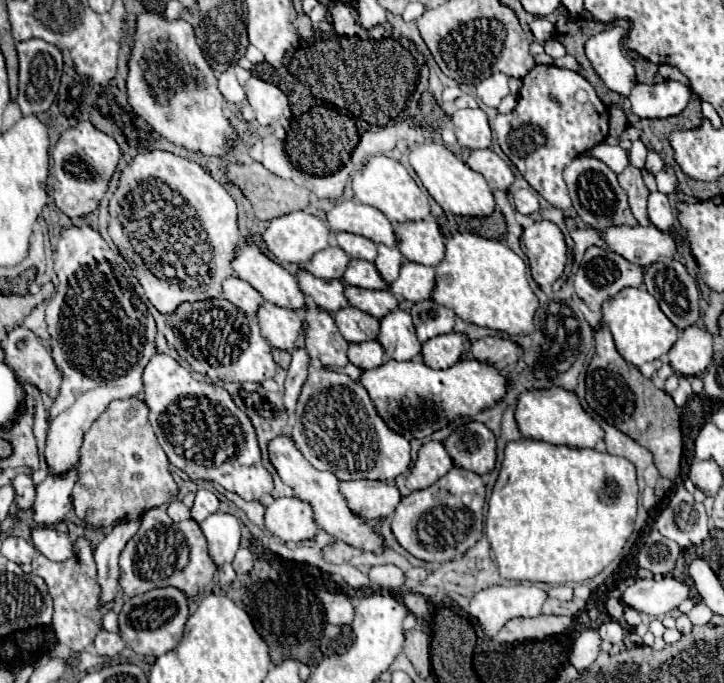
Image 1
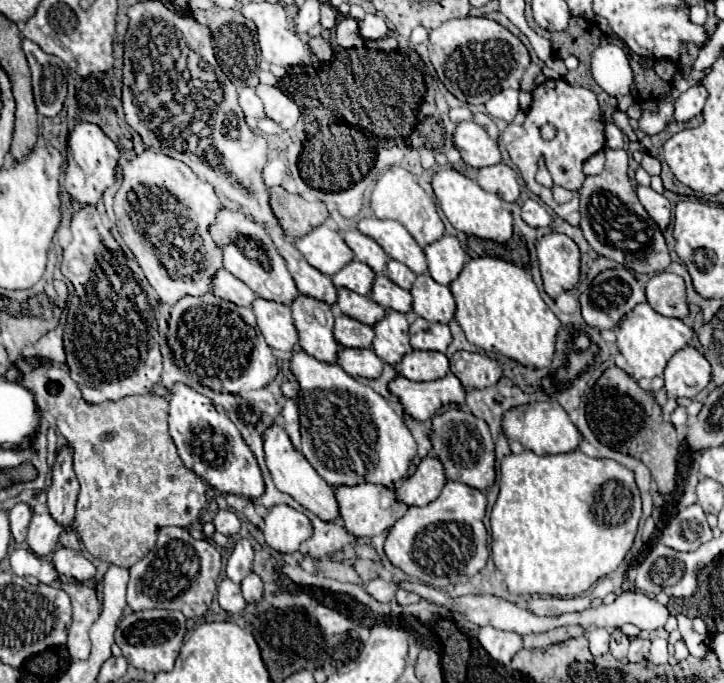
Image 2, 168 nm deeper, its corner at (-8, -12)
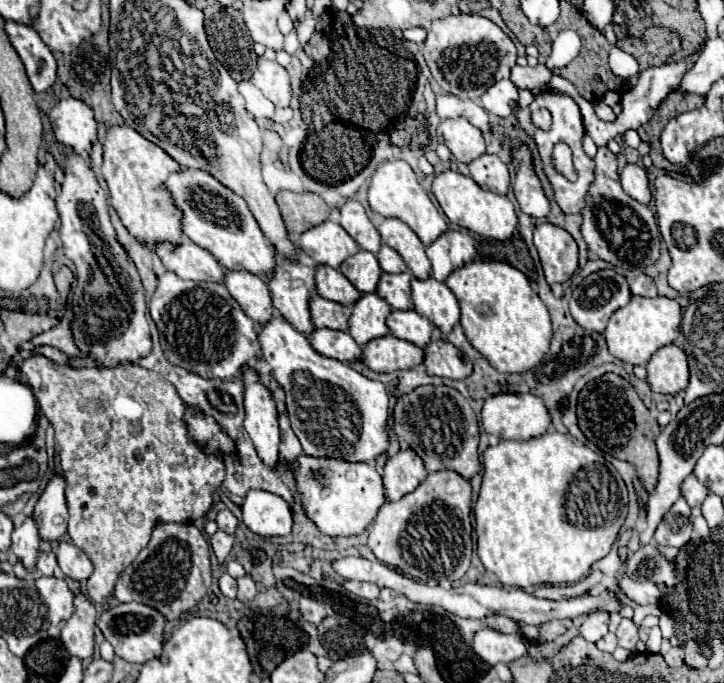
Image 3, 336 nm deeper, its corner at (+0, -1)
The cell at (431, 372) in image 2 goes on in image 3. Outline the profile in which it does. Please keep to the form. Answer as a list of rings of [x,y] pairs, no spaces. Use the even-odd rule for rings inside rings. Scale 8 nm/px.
[[[393,335],[387,337],[379,337],[375,341],[369,341],[363,347],[363,357],[361,361],[371,369],[371,371],[379,371],[379,373],[393,373],[399,369],[415,369],[423,363],[423,349],[397,339]]]

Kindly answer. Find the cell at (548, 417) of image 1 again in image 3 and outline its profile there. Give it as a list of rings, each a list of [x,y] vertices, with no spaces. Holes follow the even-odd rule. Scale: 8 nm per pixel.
[[[499,393],[485,399],[483,405],[483,427],[487,433],[499,437],[499,439],[517,439],[527,441],[539,435],[547,433],[547,427],[551,425],[551,415],[543,403],[541,397],[533,393]]]

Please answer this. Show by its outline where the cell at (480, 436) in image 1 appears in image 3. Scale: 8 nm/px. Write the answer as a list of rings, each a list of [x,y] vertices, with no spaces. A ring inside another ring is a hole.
[[[447,385],[417,387],[395,403],[393,411],[395,435],[407,443],[423,459],[427,471],[451,469],[463,477],[473,477],[481,471],[479,463],[479,423],[469,401]]]

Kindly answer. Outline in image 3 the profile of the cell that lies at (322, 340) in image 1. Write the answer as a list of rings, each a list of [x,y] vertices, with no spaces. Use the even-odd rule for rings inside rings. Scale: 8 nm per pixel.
[[[277,255],[275,277],[269,281],[275,309],[299,333],[309,335],[315,331],[311,319],[311,293],[315,289],[315,273],[303,261],[283,261]]]

